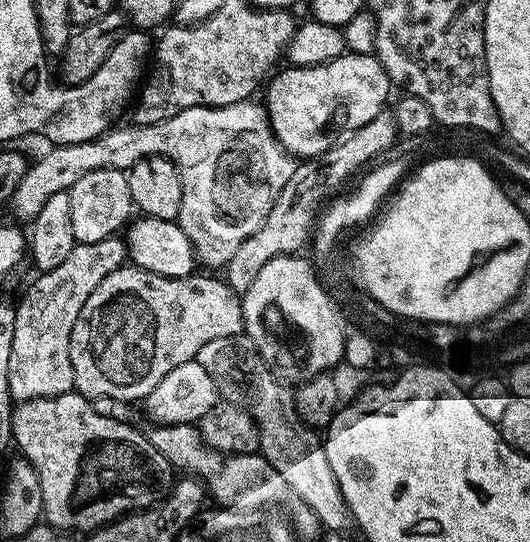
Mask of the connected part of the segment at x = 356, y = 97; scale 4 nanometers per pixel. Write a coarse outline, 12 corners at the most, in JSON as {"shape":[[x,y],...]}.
{"shape":[[376,54],[286,68],[263,106],[301,161],[390,102]]}

